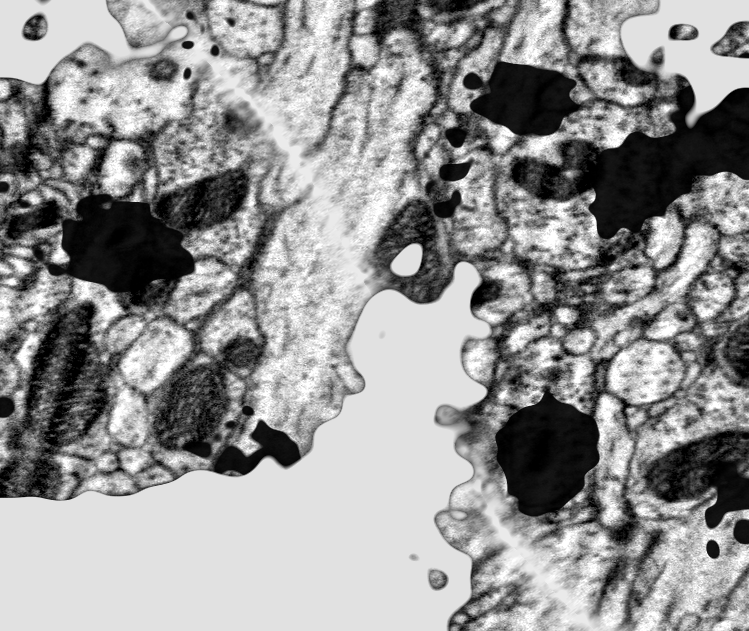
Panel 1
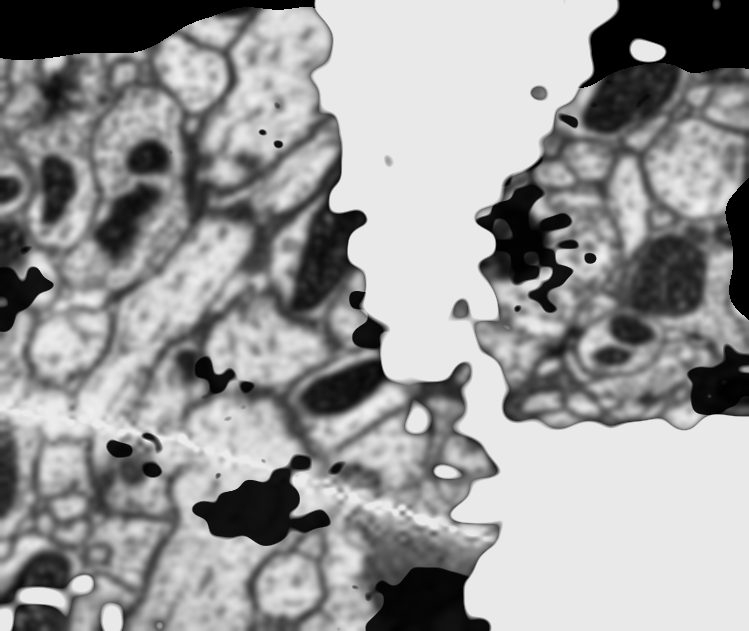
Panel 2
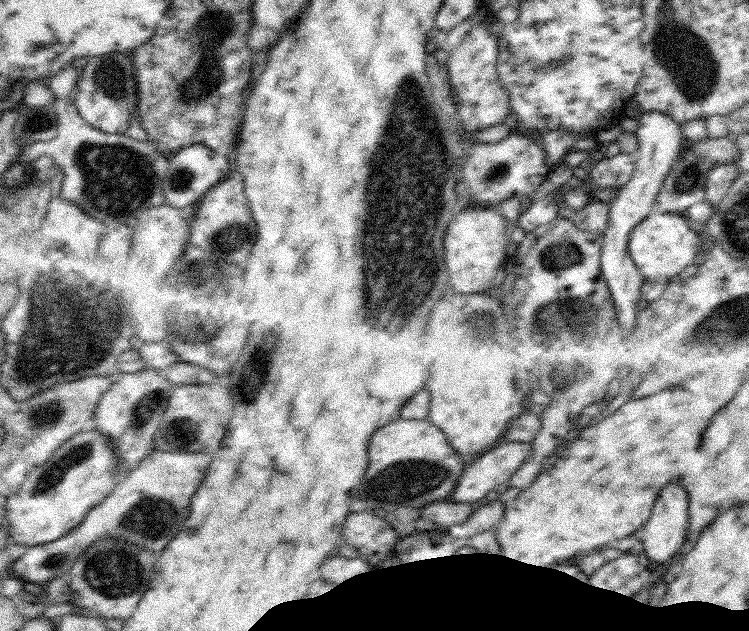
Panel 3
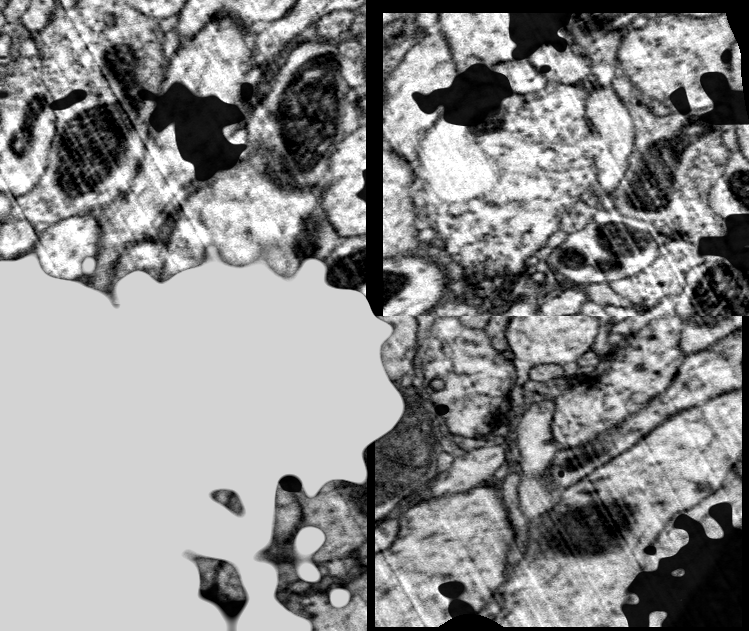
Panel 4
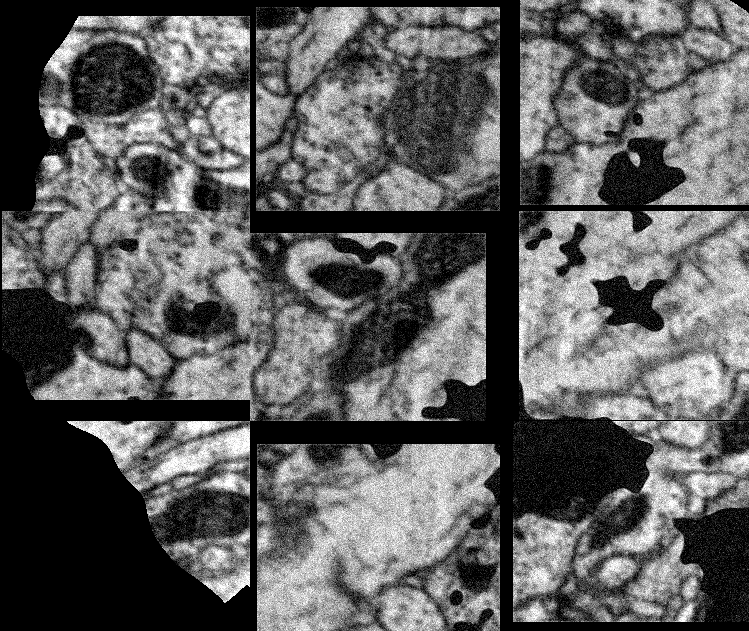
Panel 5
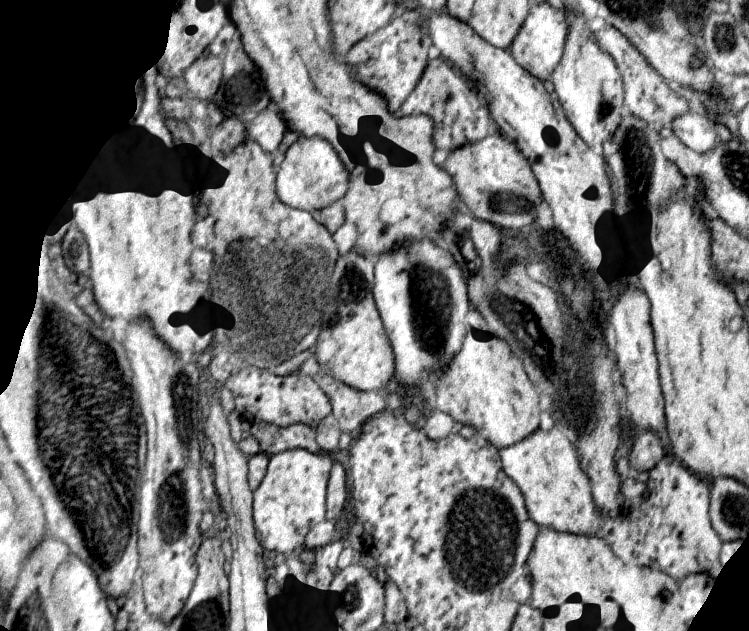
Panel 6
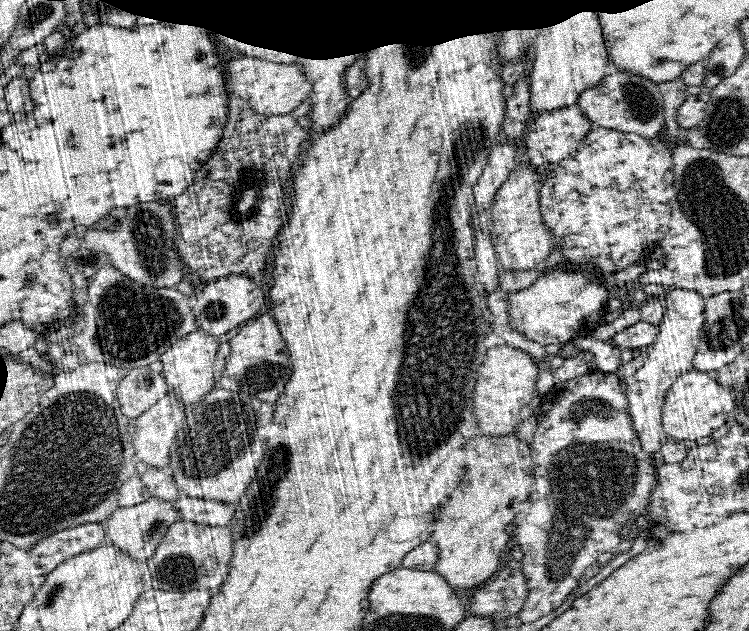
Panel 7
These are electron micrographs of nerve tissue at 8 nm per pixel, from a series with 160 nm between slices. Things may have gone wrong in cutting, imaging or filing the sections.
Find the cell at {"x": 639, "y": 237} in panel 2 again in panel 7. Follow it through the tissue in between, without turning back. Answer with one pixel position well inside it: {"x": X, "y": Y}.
{"x": 671, "y": 356}

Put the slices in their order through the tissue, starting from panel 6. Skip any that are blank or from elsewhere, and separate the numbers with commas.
6, 2, 4, 5, 1, 3, 7

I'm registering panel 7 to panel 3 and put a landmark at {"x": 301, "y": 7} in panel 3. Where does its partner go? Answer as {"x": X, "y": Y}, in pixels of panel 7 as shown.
{"x": 333, "y": 154}

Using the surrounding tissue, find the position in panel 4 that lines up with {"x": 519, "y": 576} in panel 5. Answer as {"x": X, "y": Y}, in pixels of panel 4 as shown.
{"x": 85, "y": 46}

